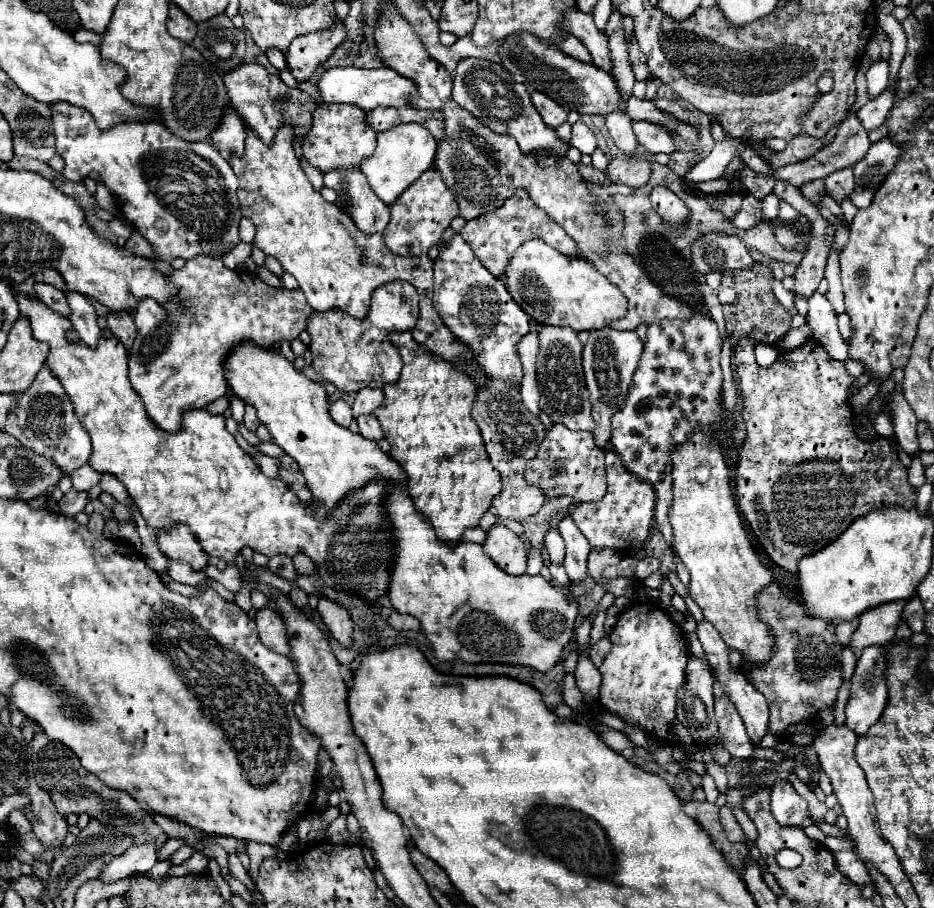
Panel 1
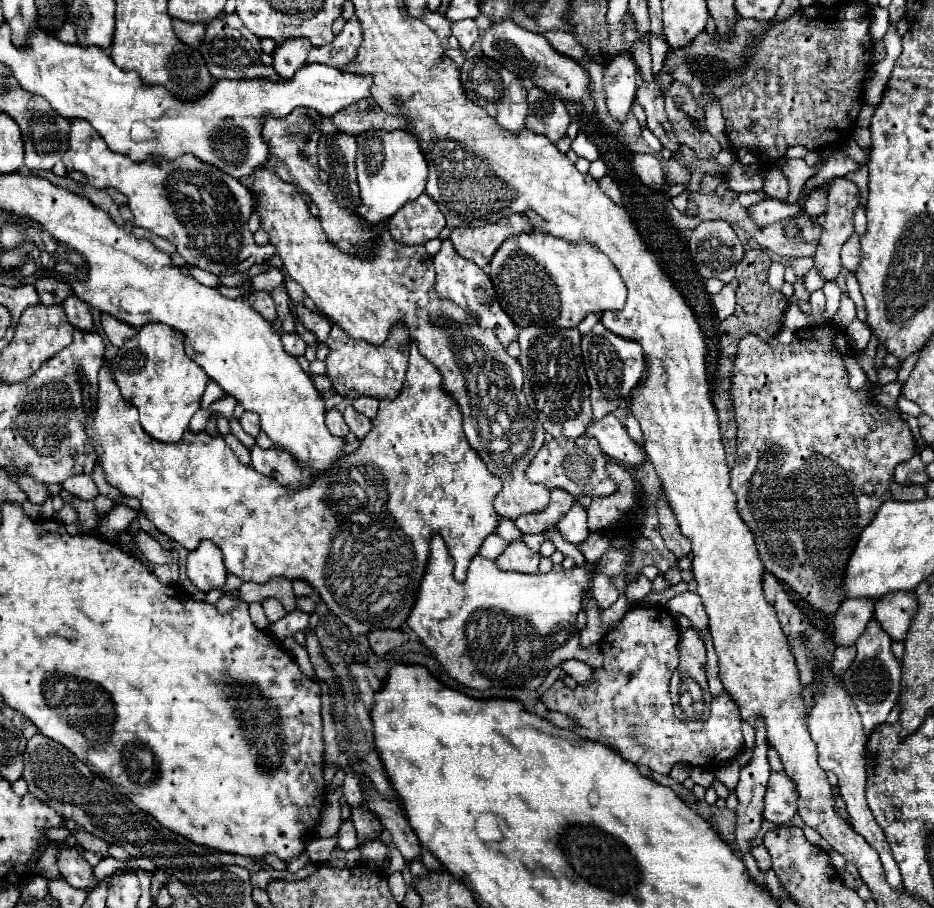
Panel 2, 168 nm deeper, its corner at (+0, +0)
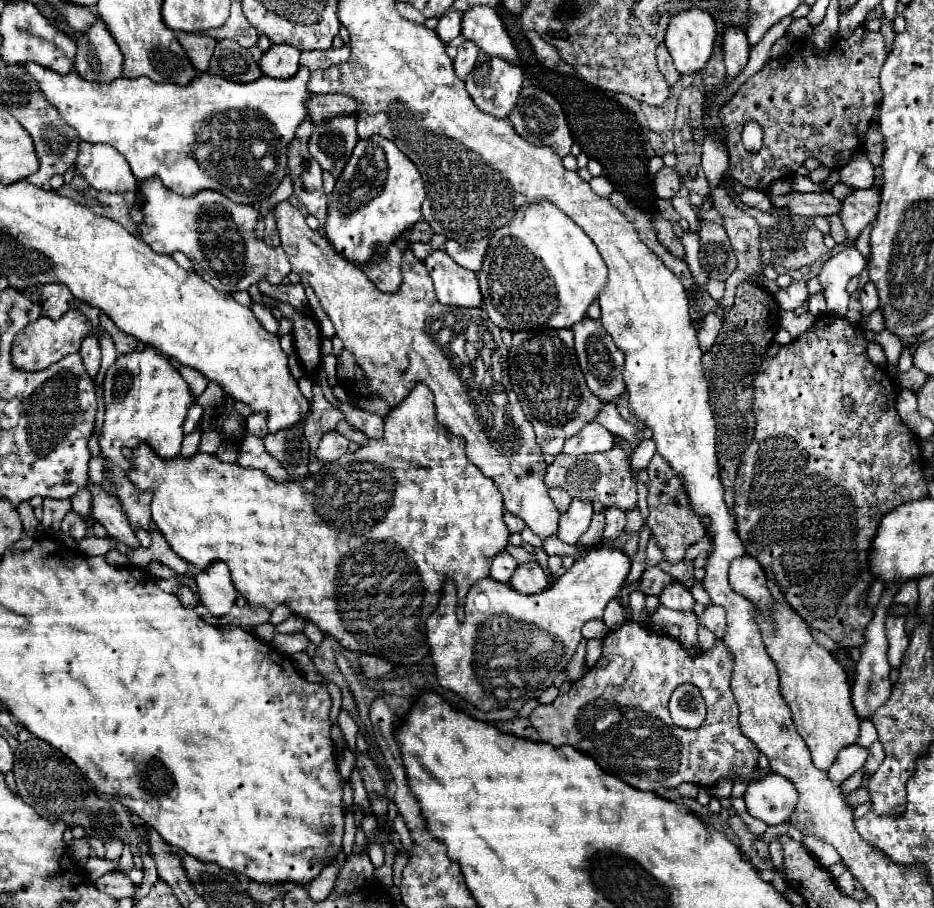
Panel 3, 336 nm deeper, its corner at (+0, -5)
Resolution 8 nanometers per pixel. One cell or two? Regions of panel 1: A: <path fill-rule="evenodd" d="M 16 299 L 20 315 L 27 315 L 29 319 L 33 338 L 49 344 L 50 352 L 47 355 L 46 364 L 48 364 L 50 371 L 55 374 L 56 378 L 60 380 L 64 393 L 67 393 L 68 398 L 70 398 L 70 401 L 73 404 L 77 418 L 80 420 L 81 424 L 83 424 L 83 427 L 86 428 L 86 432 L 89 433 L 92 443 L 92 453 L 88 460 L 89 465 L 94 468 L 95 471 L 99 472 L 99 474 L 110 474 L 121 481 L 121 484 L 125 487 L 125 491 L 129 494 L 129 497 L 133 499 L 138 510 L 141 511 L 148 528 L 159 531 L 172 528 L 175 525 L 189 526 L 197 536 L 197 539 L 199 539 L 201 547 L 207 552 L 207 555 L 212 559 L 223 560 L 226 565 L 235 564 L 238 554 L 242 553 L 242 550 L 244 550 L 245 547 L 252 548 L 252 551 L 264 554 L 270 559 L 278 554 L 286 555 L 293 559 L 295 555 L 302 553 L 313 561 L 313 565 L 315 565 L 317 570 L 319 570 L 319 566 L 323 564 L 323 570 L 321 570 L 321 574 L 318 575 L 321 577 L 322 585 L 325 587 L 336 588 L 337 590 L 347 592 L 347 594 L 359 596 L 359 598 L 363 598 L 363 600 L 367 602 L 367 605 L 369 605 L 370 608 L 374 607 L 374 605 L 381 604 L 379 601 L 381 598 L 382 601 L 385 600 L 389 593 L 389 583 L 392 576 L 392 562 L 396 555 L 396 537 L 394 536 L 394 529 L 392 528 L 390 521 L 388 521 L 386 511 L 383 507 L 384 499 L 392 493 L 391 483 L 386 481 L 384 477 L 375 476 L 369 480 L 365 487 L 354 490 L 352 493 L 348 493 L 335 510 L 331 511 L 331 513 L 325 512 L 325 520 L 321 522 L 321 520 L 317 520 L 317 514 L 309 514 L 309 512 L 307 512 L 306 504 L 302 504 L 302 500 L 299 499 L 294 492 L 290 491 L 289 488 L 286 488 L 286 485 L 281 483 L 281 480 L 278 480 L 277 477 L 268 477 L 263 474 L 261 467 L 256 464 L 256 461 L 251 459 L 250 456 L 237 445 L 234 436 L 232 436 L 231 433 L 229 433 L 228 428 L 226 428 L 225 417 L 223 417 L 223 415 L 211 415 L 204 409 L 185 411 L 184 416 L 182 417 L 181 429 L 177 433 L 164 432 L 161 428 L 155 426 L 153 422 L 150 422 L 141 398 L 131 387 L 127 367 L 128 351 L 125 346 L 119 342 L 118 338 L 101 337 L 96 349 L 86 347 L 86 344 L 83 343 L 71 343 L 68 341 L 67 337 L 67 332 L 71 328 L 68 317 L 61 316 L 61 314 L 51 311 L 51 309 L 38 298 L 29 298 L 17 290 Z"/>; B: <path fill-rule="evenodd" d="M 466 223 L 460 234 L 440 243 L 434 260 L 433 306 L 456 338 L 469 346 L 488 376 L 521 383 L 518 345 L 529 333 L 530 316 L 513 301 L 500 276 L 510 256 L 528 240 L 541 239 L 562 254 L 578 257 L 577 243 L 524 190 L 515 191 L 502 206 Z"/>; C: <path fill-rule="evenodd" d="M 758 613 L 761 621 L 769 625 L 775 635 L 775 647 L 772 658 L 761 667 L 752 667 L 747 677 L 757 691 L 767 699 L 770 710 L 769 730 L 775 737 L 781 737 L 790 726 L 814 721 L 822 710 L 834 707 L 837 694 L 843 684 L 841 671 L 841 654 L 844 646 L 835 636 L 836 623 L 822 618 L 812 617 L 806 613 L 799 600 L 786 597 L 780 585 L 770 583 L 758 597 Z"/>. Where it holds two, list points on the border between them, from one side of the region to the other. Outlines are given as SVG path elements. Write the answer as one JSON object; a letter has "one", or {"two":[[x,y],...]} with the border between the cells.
{"A":"one","B":{"two":[[460,233],[474,256],[495,276],[499,277]]},"C":"one"}

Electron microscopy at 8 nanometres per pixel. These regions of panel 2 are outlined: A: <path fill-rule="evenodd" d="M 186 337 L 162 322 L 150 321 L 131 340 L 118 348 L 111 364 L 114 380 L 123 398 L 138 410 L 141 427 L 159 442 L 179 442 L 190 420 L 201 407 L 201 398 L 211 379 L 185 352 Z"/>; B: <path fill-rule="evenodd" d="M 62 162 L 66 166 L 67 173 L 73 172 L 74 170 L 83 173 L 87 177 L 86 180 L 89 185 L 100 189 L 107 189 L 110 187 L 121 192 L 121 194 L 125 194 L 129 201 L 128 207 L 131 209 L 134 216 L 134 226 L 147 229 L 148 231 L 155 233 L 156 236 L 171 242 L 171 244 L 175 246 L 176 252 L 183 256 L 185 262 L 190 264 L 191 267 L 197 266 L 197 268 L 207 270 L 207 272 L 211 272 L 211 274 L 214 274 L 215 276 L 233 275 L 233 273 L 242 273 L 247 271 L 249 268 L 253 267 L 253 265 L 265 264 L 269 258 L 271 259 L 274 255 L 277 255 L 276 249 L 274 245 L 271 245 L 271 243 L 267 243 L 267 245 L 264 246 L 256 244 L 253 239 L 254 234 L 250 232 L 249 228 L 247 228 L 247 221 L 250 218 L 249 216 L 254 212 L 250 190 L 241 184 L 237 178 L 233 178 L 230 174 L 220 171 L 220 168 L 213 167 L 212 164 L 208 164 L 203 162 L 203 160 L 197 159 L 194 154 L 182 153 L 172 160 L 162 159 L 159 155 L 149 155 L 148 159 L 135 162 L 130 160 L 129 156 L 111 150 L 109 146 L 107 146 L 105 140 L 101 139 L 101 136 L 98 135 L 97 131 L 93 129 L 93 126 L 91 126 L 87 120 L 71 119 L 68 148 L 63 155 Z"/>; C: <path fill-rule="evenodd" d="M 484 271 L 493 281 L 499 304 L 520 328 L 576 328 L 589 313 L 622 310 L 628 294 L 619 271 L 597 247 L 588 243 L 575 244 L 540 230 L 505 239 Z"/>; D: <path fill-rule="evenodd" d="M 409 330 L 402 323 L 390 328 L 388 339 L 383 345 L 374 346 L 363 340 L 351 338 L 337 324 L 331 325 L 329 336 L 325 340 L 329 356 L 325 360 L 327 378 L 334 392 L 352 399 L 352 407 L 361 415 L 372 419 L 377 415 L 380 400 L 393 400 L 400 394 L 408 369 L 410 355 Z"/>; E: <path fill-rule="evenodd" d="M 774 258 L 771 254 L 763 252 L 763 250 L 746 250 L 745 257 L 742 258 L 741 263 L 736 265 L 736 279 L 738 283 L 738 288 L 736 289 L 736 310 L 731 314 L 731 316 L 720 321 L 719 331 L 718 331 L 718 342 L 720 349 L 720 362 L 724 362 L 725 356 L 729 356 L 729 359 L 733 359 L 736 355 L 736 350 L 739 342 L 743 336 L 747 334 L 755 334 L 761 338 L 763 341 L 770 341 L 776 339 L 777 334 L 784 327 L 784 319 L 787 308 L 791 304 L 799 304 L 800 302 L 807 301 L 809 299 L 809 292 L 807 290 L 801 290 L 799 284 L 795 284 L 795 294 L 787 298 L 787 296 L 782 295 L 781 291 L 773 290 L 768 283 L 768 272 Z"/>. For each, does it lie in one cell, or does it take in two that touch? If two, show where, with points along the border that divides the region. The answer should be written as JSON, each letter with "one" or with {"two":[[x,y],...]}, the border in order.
{"A":"one","B":"one","C":"one","D":{"two":[[352,399],[363,394],[373,396],[379,401]]},"E":"one"}

